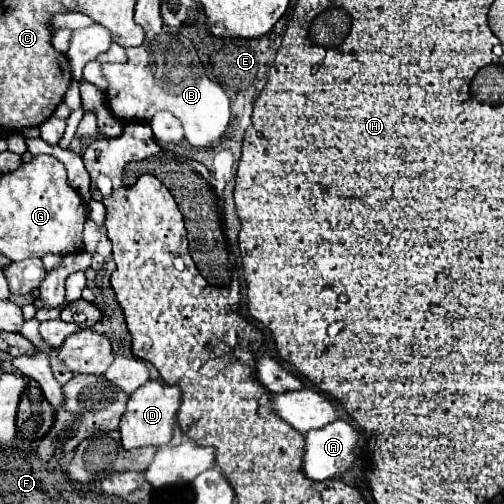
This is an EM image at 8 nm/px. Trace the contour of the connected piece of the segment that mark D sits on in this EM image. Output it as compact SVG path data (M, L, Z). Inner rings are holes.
M147 381L137 391L133 391L129 395L127 409L125 409L121 423L119 423L123 447L135 449L135 447L145 447L145 445L153 445L153 447L167 445L173 435L173 425L175 425L175 417L179 411L179 401L181 401L179 387L171 387L171 385L157 383L157 381Z

